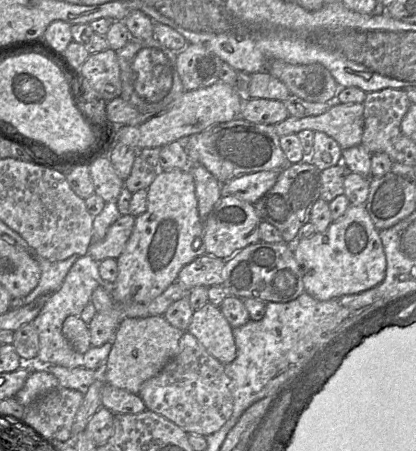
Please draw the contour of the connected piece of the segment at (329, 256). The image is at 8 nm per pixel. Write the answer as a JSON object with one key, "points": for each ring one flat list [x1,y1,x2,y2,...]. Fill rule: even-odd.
{"points":[[350,205,324,232,296,241,293,253,303,270,305,293,320,301,361,293,381,283,386,274,386,256,379,230,365,205]]}

